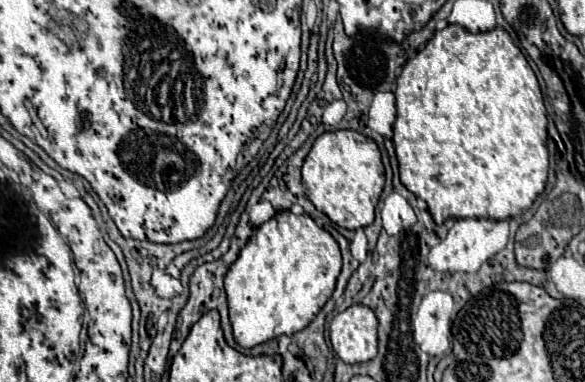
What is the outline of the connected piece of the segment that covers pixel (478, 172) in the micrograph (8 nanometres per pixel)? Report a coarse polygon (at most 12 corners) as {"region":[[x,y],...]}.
{"region":[[503,28],[403,66],[401,182],[447,218],[545,190],[543,94]]}

